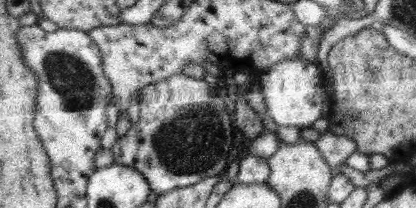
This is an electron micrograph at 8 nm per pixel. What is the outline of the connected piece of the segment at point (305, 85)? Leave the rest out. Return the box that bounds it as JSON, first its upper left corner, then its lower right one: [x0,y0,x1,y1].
[259,57,323,126]

